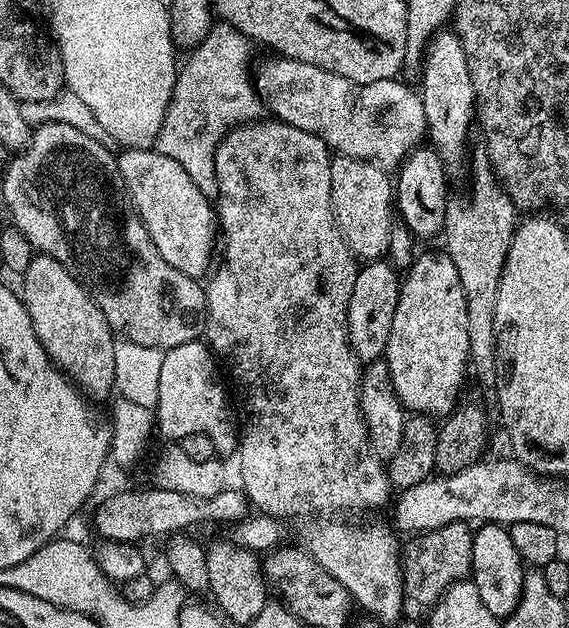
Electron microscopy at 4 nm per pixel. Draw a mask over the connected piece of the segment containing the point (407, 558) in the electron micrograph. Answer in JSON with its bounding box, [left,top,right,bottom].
[402,522,473,608]

